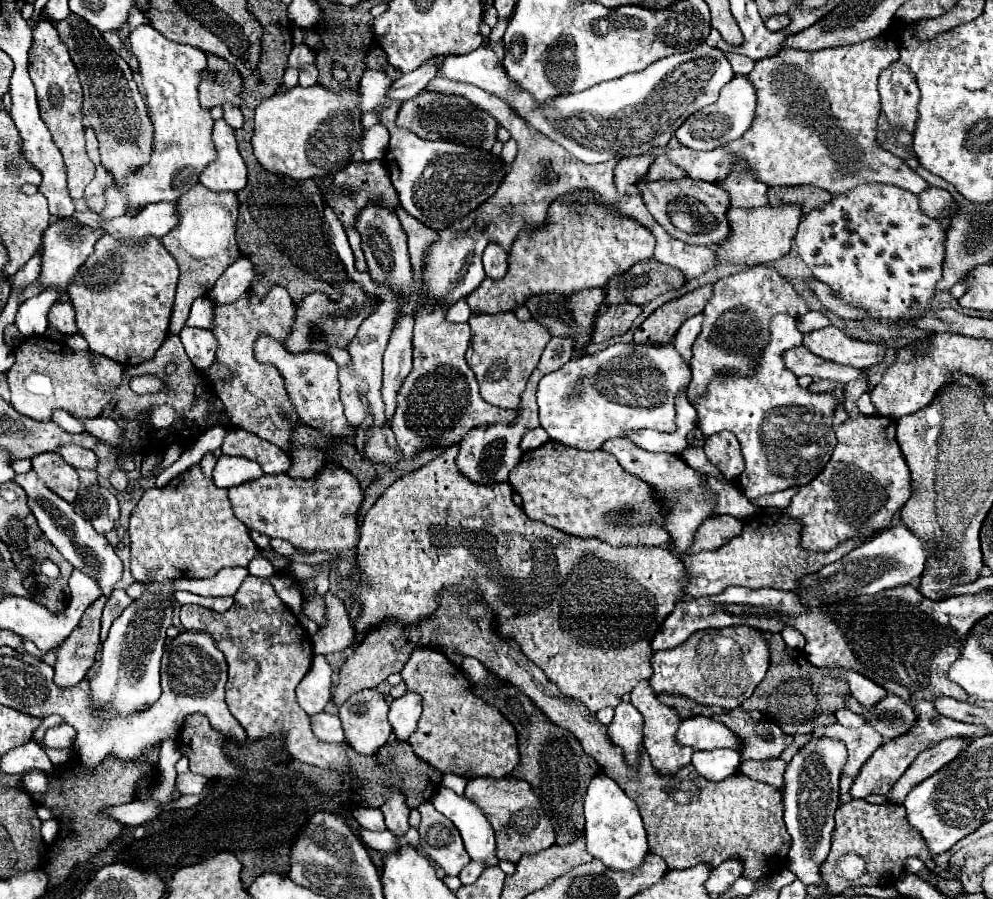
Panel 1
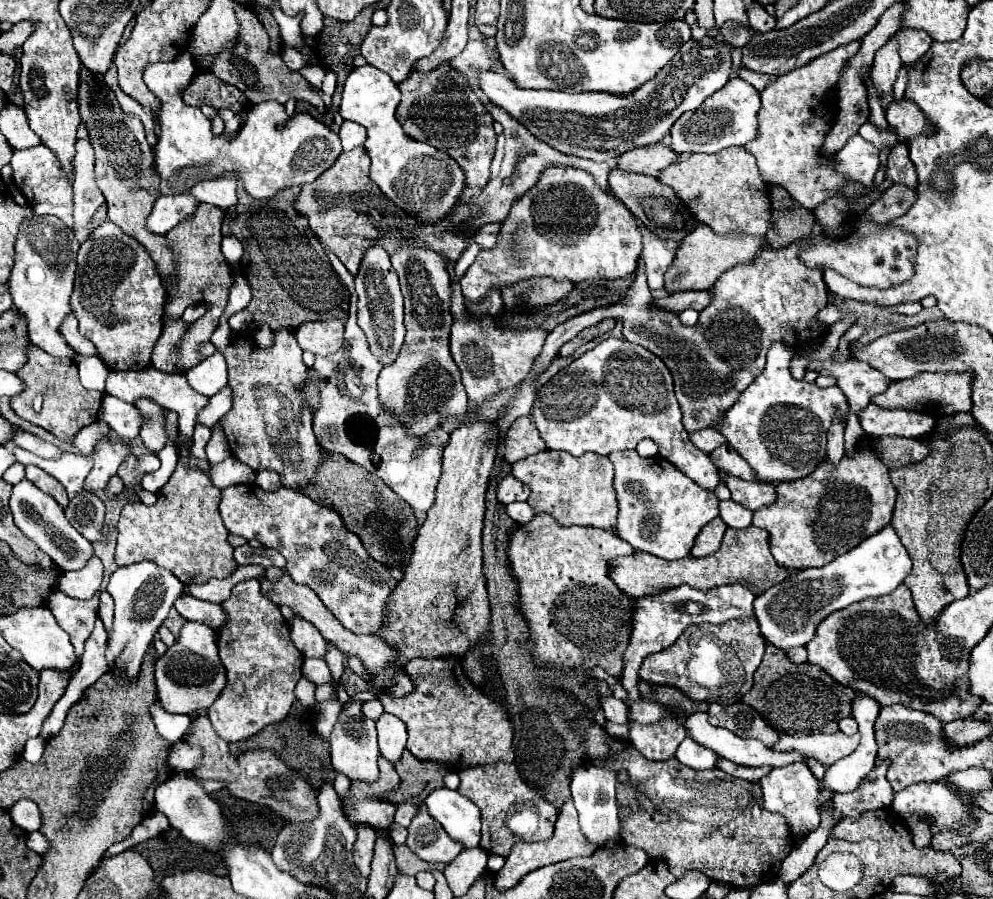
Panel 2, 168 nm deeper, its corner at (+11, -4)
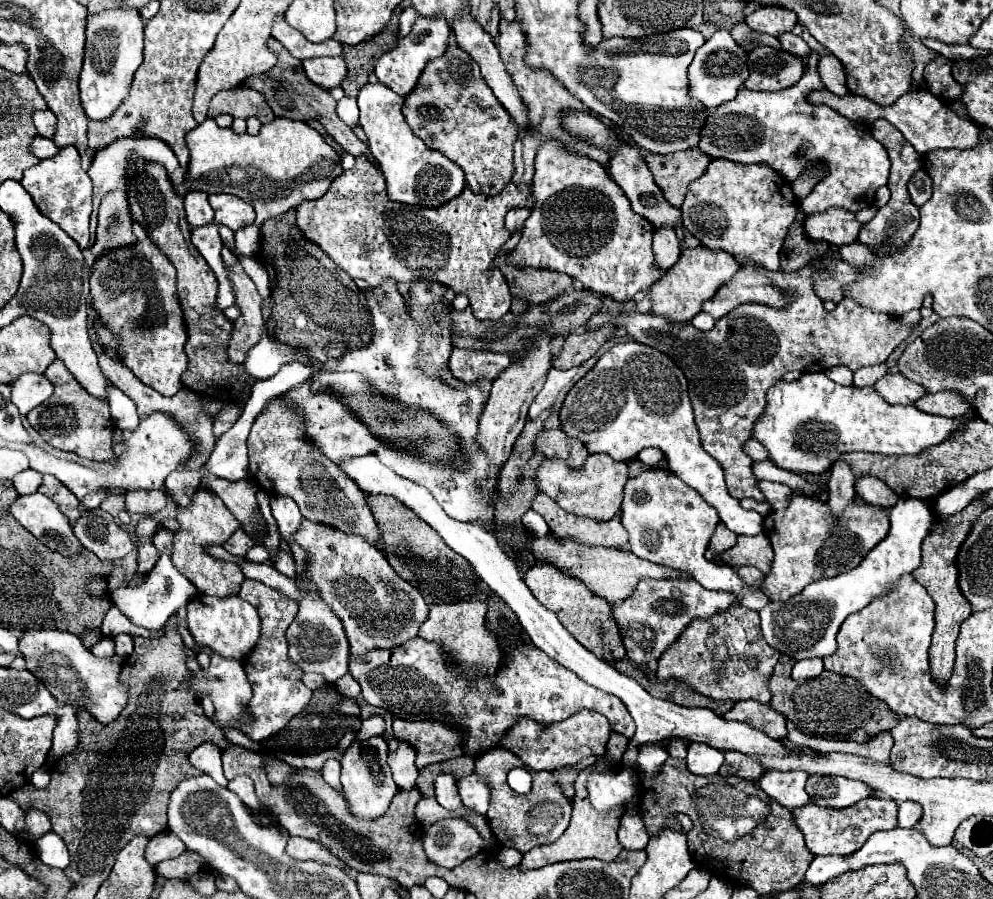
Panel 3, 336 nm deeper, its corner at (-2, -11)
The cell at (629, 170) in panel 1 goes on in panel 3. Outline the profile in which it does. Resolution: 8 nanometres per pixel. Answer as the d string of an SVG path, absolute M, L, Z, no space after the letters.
M695 148L695 150L665 154L665 156L647 154L645 162L655 178L655 184L661 188L665 200L675 204L675 208L679 208L685 200L689 184L699 176L703 176L711 158L699 148Z

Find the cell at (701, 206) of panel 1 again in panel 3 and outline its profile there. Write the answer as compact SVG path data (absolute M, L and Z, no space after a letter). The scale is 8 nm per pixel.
M621 144L613 154L609 154L609 164L607 164L607 172L609 176L619 184L619 188L625 192L625 196L629 198L631 202L631 208L647 218L655 228L659 228L659 224L667 224L667 226L675 226L675 222L681 220L681 210L671 206L665 198L663 198L663 192L659 190L659 186L653 182L653 176L645 164L645 156L633 148L631 144Z

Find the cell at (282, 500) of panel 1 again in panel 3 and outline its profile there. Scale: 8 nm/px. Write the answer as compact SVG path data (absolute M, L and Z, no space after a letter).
M303 520L301 528L295 532L293 540L309 552L309 560L307 560L309 578L313 584L317 584L321 598L341 618L353 656L361 656L363 652L369 652L371 648L397 648L403 642L417 636L419 626L429 616L429 606L411 584L407 584L403 578L399 578L395 574L395 570L389 566L387 558L375 546L367 544L361 536L349 536L335 528L327 528L325 524L313 524L309 520Z

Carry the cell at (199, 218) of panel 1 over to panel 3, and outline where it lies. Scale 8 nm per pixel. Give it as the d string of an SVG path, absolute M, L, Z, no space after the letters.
M223 246L223 262L229 270L229 278L235 286L235 304L241 310L241 316L233 322L233 338L227 348L227 356L231 362L241 364L247 356L247 348L253 348L259 342L259 336L265 334L265 322L261 316L261 294L257 292L257 286L253 280L245 274L239 260L231 254L227 246Z

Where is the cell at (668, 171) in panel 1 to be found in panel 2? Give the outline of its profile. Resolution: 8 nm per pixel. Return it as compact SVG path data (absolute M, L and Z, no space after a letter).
M742 147L722 149L714 155L706 153L688 155L688 159L680 163L676 161L674 165L666 167L658 179L678 193L678 197L696 215L700 223L710 225L720 235L730 231L764 235L768 231L770 225L768 185L764 185L764 181L760 179L756 159Z

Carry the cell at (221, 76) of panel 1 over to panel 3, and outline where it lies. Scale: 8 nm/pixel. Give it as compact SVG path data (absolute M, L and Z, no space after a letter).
M233 88L219 92L209 106L209 116L215 118L219 114L231 114L233 118L259 118L263 124L275 120L273 110L269 108L267 100L261 92L255 92L253 88Z

